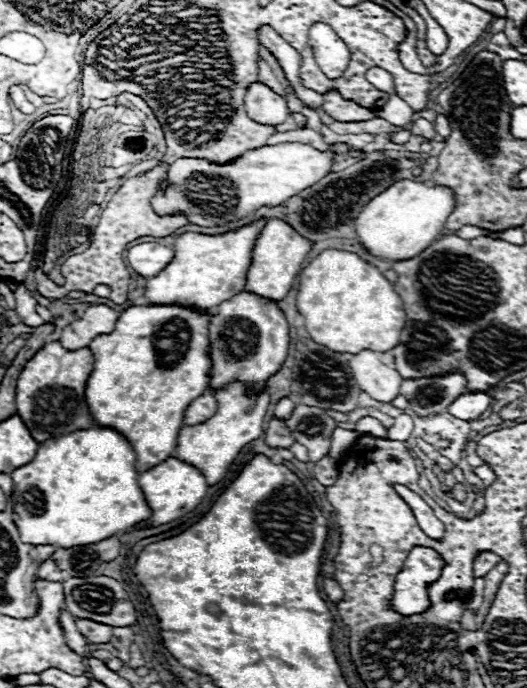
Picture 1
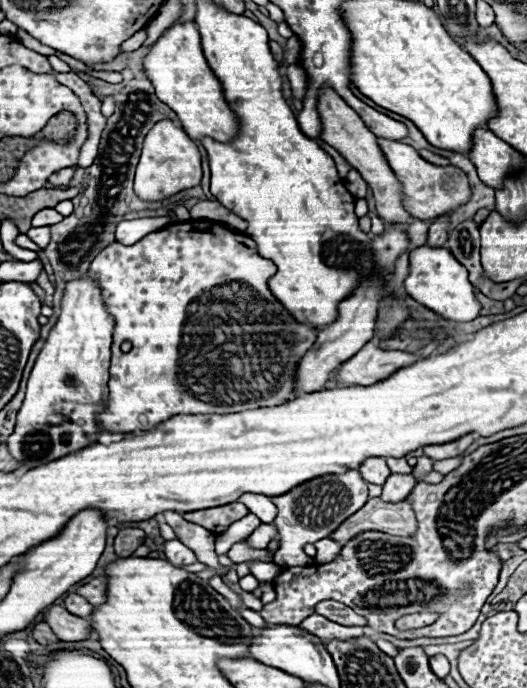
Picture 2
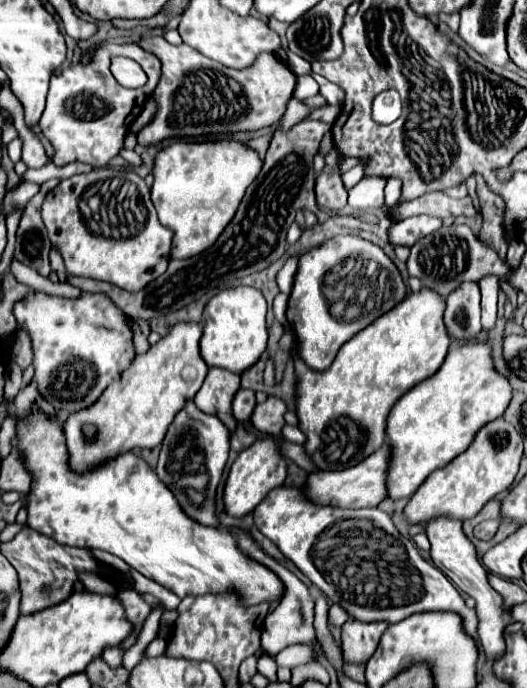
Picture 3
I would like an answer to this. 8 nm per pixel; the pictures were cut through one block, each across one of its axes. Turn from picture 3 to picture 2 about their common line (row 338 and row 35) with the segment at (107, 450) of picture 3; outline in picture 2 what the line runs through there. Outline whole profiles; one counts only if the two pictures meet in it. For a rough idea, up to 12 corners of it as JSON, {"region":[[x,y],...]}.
{"region":[[194,22],[144,56],[156,96],[190,138],[228,142],[238,120]]}

